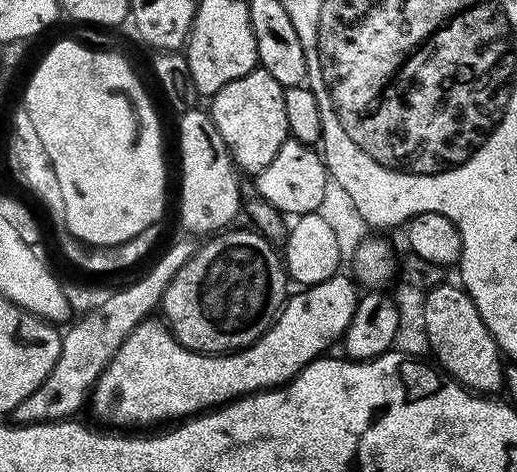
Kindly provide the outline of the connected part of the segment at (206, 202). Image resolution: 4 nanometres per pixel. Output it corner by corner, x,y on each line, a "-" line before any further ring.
208,110
186,111
181,119
181,223
189,231
201,235
204,231
217,233
243,211
238,168
229,156
223,137
213,124

